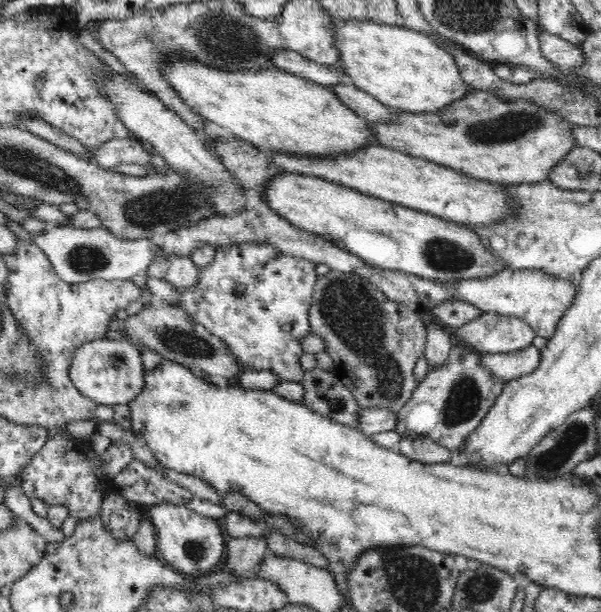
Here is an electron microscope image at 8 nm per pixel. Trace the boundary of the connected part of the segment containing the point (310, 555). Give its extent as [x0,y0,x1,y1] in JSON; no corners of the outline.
[262,531,328,568]

